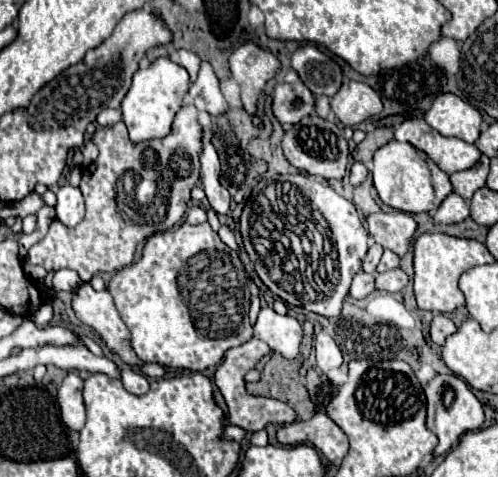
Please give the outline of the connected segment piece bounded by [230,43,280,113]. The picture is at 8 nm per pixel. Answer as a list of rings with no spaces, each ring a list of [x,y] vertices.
[[[254,43],[240,45],[230,55],[230,73],[242,89],[244,107],[254,113],[258,95],[268,79],[272,79],[280,69],[280,61]]]

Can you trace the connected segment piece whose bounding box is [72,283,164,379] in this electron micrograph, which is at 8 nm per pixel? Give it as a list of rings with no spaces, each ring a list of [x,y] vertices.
[[[82,283],[82,285],[74,291],[74,295],[72,295],[72,309],[74,309],[76,317],[78,317],[82,323],[86,323],[88,327],[92,327],[92,329],[102,337],[102,341],[104,341],[114,353],[118,353],[126,363],[138,365],[148,377],[154,377],[154,379],[164,377],[164,367],[162,367],[162,365],[156,365],[156,363],[140,363],[138,357],[134,357],[132,349],[130,349],[130,343],[128,343],[128,335],[130,335],[130,333],[128,333],[124,321],[120,319],[120,315],[118,315],[118,311],[116,311],[114,301],[112,301],[112,297],[110,297],[108,291],[94,291],[90,283]]]

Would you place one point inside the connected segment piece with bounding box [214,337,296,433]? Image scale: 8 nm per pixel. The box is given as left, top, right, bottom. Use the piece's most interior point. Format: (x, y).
(251, 413)

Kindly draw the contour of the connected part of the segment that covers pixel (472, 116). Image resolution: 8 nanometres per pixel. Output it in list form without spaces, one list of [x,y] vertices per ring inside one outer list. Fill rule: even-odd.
[[[454,93],[438,95],[424,119],[444,137],[458,137],[466,143],[474,143],[480,135],[482,115]]]

